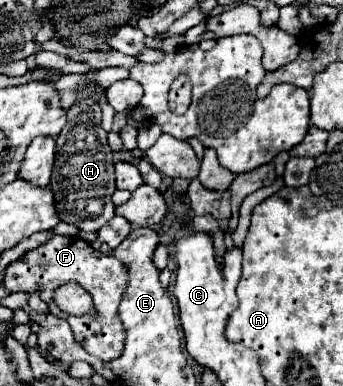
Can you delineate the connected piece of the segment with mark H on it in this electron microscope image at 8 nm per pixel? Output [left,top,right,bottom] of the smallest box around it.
[50,85,116,233]

